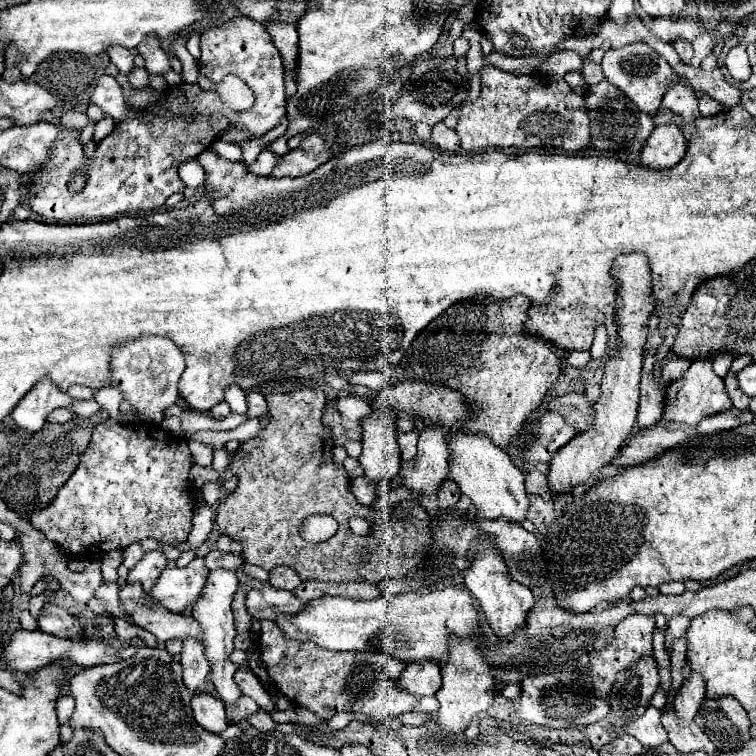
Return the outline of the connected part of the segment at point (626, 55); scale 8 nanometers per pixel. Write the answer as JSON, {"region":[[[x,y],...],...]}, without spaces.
{"region":[[[646,42],[628,44],[618,50],[612,50],[612,48],[606,50],[602,58],[602,70],[604,70],[606,80],[618,86],[622,92],[626,92],[630,100],[648,116],[654,116],[658,112],[668,84],[680,80],[680,76],[670,68],[670,64],[660,54],[656,54]]]}

